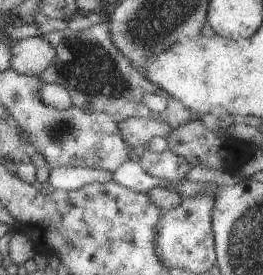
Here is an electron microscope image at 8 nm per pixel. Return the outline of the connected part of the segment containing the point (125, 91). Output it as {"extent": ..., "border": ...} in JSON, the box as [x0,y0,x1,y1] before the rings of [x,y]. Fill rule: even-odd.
{"extent":[38,21,190,129],"border":[[[109,21],[92,25],[83,31],[55,29],[40,33],[38,36],[55,49],[53,61],[39,73],[38,79],[42,83],[61,85],[69,93],[72,106],[105,113],[115,123],[121,123],[129,118],[147,117],[165,121],[169,127],[175,129],[177,125],[190,121],[190,111],[183,108],[177,99],[173,99],[165,91],[143,79],[130,67],[129,61],[119,53],[119,49],[111,41]],[[147,95],[159,95],[159,99],[165,101],[165,107],[159,111],[151,109],[149,101],[145,99]]]}

